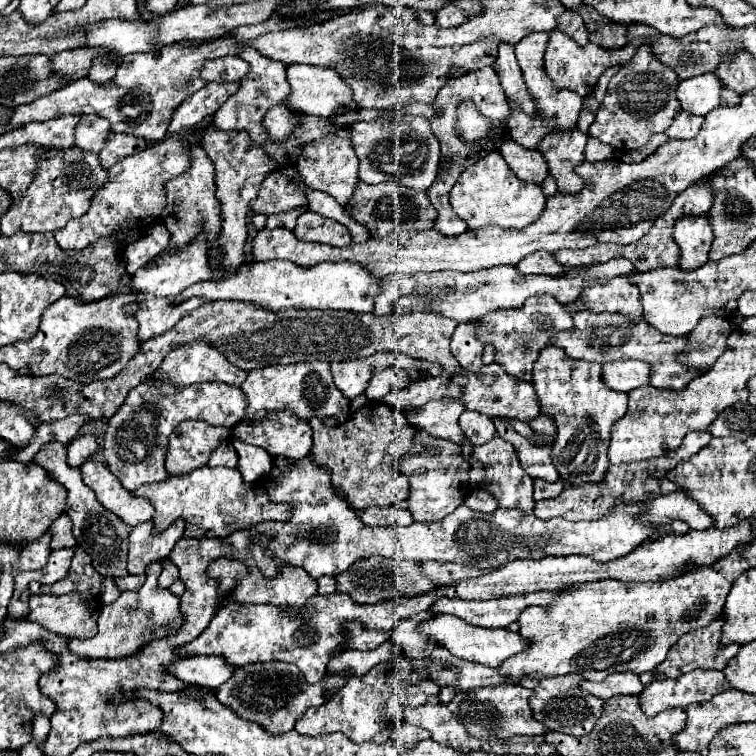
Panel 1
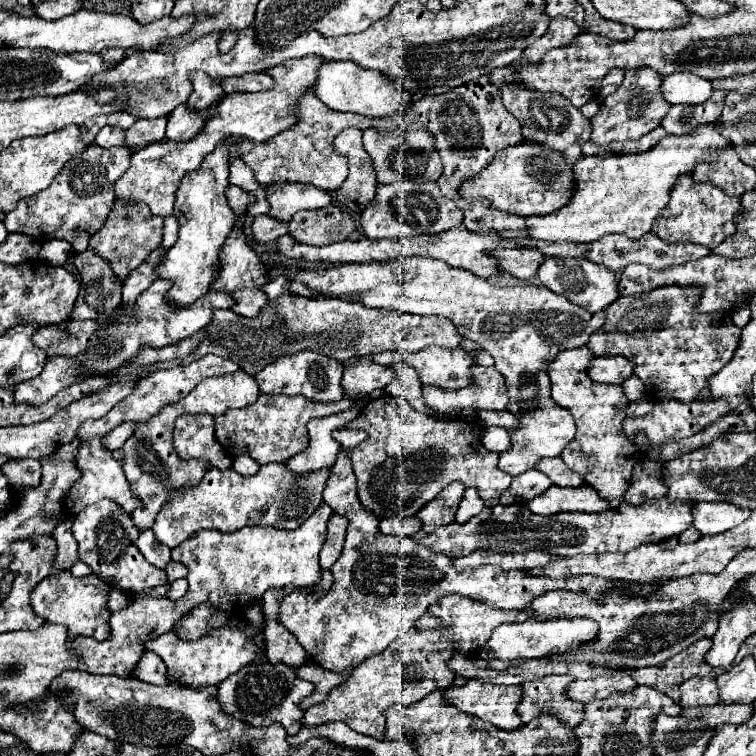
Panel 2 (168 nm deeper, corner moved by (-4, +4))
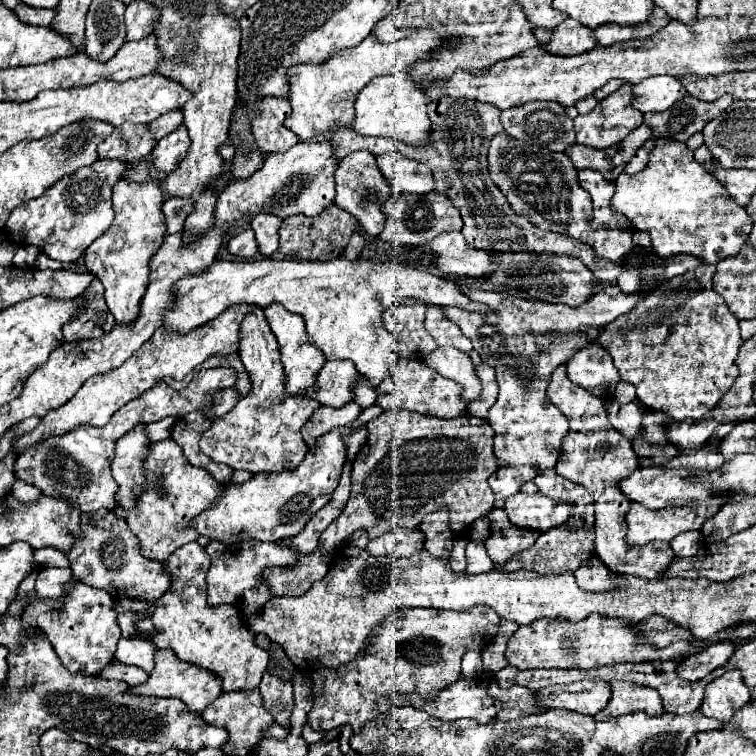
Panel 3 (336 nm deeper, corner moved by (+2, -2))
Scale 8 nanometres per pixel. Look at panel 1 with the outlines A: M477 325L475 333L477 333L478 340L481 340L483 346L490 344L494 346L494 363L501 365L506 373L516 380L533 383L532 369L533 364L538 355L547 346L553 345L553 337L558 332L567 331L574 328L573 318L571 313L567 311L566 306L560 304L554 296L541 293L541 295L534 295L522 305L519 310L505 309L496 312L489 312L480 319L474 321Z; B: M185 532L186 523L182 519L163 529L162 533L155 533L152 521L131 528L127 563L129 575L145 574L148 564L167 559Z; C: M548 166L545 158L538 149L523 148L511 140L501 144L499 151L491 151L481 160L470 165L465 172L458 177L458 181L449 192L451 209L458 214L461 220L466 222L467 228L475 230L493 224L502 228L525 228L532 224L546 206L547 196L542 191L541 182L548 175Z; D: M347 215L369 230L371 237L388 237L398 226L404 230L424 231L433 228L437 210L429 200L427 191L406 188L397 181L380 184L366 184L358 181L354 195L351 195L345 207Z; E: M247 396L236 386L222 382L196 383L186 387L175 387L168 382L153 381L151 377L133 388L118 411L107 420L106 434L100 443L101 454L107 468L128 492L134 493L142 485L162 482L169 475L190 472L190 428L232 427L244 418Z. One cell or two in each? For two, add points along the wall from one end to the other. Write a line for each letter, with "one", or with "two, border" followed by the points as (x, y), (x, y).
A: one
B: one
C: two, border (499, 150), (507, 165), (520, 179), (540, 184)
D: one
E: two, border (212, 425), (203, 420), (188, 419), (169, 434), (164, 456), (164, 466), (169, 474)

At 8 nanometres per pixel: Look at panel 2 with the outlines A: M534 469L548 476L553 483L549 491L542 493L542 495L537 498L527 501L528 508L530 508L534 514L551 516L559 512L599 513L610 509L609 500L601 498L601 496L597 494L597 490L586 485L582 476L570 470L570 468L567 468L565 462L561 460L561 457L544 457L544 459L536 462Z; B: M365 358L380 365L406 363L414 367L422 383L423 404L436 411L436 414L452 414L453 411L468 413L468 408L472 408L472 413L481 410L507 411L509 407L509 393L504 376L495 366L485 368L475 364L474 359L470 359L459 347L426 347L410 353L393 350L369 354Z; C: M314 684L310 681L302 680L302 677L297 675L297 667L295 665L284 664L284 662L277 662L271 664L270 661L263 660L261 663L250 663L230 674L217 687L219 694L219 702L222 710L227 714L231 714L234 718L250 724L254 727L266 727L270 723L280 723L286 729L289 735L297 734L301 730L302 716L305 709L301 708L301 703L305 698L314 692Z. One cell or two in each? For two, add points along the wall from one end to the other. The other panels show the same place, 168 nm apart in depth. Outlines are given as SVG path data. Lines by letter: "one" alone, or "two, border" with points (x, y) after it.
A: two, border (585, 483), (577, 486), (553, 485)
B: two, border (474, 364), (469, 368), (470, 376), (464, 387), (445, 388), (439, 384), (422, 385)
C: one

